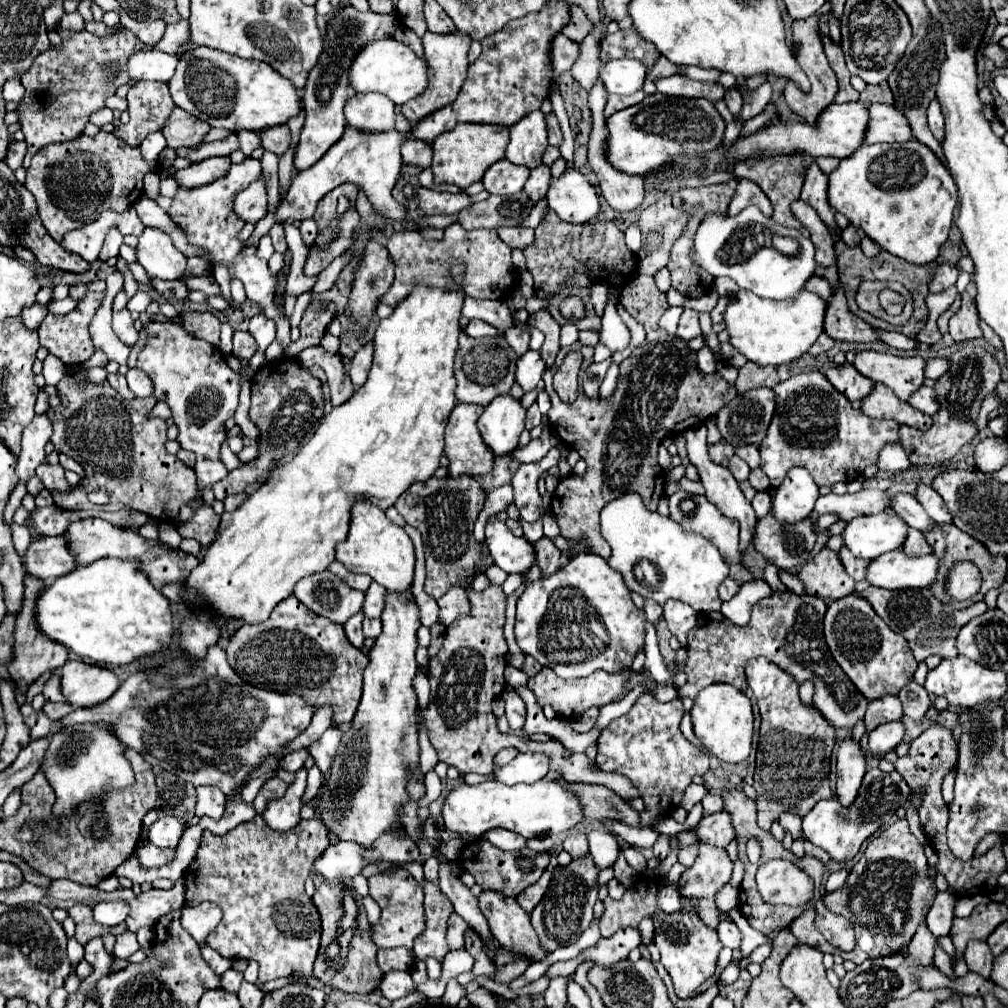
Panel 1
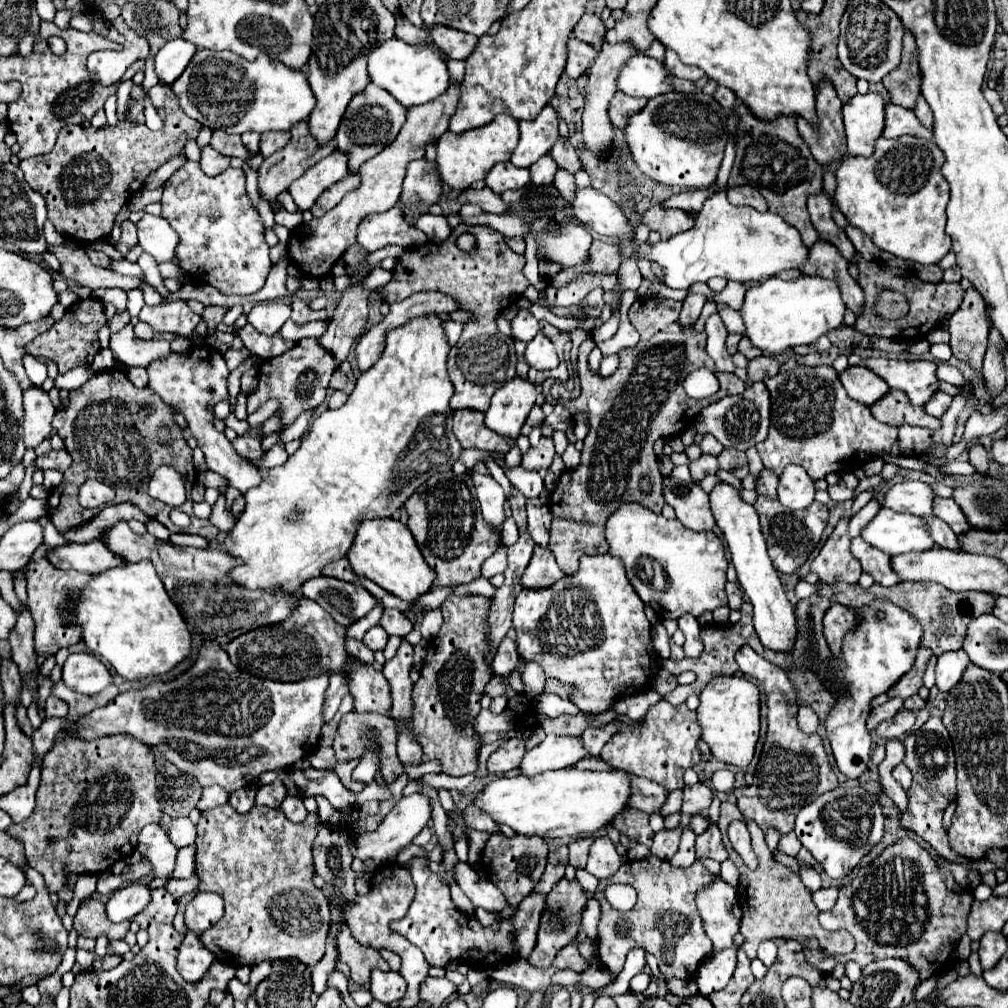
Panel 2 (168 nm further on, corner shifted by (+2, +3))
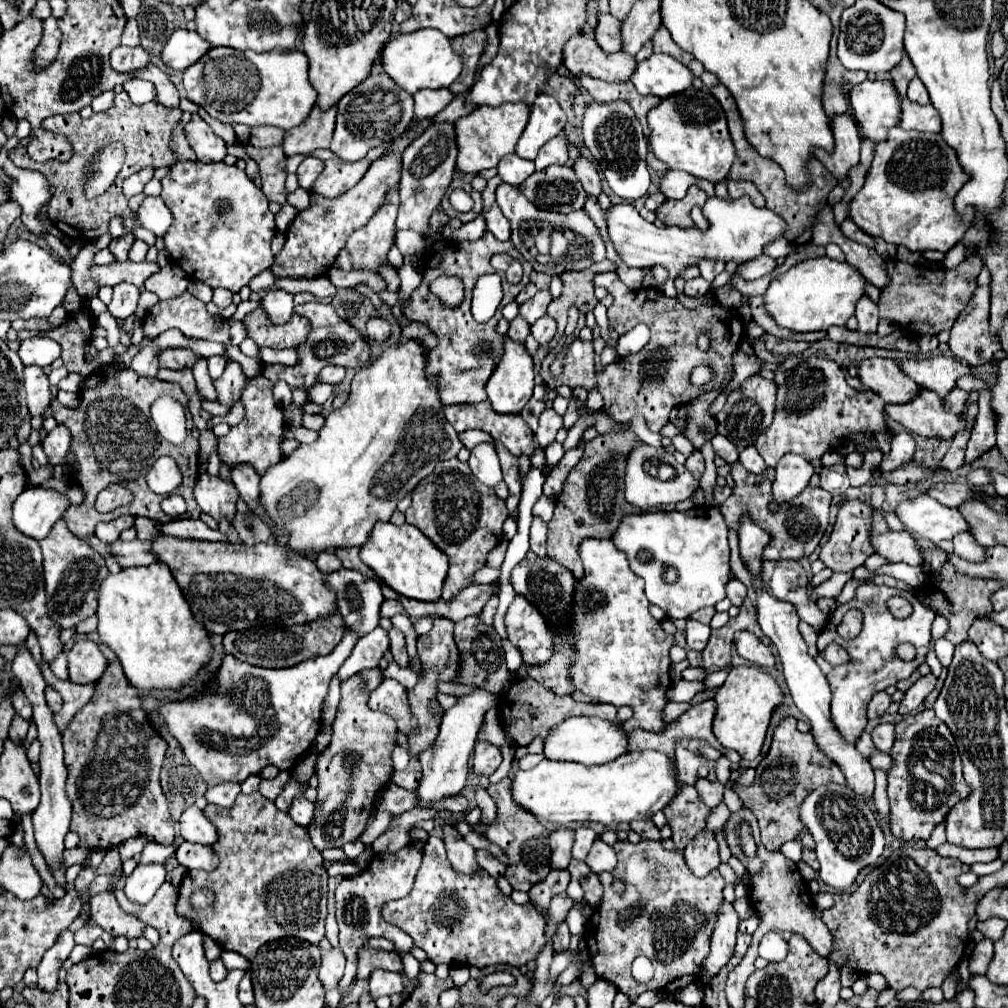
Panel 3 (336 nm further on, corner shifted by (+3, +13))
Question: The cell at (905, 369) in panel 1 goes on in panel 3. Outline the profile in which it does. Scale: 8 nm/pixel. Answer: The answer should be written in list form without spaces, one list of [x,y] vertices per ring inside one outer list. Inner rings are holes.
[[[933,356],[933,358],[921,358],[921,360],[901,360],[899,368],[905,376],[913,378],[917,384],[921,384],[927,390],[933,390],[941,398],[949,394],[949,390],[955,386],[955,380],[963,374],[971,374],[969,366],[963,366],[959,360],[949,356]]]

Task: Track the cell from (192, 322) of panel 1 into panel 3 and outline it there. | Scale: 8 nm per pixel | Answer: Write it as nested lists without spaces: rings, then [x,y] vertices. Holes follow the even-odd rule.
[[[213,290],[213,302],[221,310],[231,304],[231,298],[233,298],[233,292],[229,292],[229,290]]]

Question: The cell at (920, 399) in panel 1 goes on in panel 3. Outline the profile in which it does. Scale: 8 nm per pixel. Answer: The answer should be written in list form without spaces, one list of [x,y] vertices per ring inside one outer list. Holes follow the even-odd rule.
[[[953,388],[953,392],[949,392],[943,398],[943,406],[945,406],[945,410],[951,410],[953,414],[961,414],[965,400],[967,400],[967,392],[963,392],[959,388]]]

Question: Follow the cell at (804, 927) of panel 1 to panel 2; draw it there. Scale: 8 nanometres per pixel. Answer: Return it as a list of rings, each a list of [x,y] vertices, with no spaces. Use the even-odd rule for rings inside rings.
[[[902,838],[900,842],[886,848],[872,864],[860,868],[848,886],[840,888],[840,896],[832,910],[820,912],[822,928],[846,930],[852,934],[852,938],[856,940],[854,952],[832,958],[832,956],[824,956],[816,950],[804,948],[806,960],[810,960],[810,964],[820,968],[824,974],[832,974],[836,964],[856,962],[860,968],[864,968],[866,964],[870,964],[874,960],[902,958],[908,964],[912,964],[912,968],[916,968],[916,972],[920,974],[920,982],[924,982],[930,976],[936,976],[940,972],[946,972],[948,968],[954,968],[956,958],[958,958],[956,946],[958,946],[960,938],[966,934],[966,920],[968,920],[972,902],[974,902],[972,892],[968,894],[962,886],[958,886],[958,882],[954,880],[954,876],[950,874],[948,868],[938,866],[936,858],[932,858],[932,854],[926,852],[920,844],[912,842],[910,838]]]

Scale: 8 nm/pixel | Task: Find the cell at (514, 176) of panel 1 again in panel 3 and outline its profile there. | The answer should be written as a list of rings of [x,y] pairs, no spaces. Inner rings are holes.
[[[507,154],[497,164],[499,176],[503,182],[511,186],[519,186],[523,180],[527,180],[535,172],[535,164],[531,160],[523,160],[517,154]]]

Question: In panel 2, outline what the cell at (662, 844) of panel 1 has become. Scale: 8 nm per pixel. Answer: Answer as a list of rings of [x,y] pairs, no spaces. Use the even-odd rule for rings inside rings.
[[[626,808],[614,822],[612,826],[616,830],[620,830],[622,834],[626,834],[632,842],[640,842],[640,844],[646,844],[648,848],[652,846],[652,838],[654,838],[654,832],[648,824],[648,814],[646,812],[640,812],[636,808]]]

